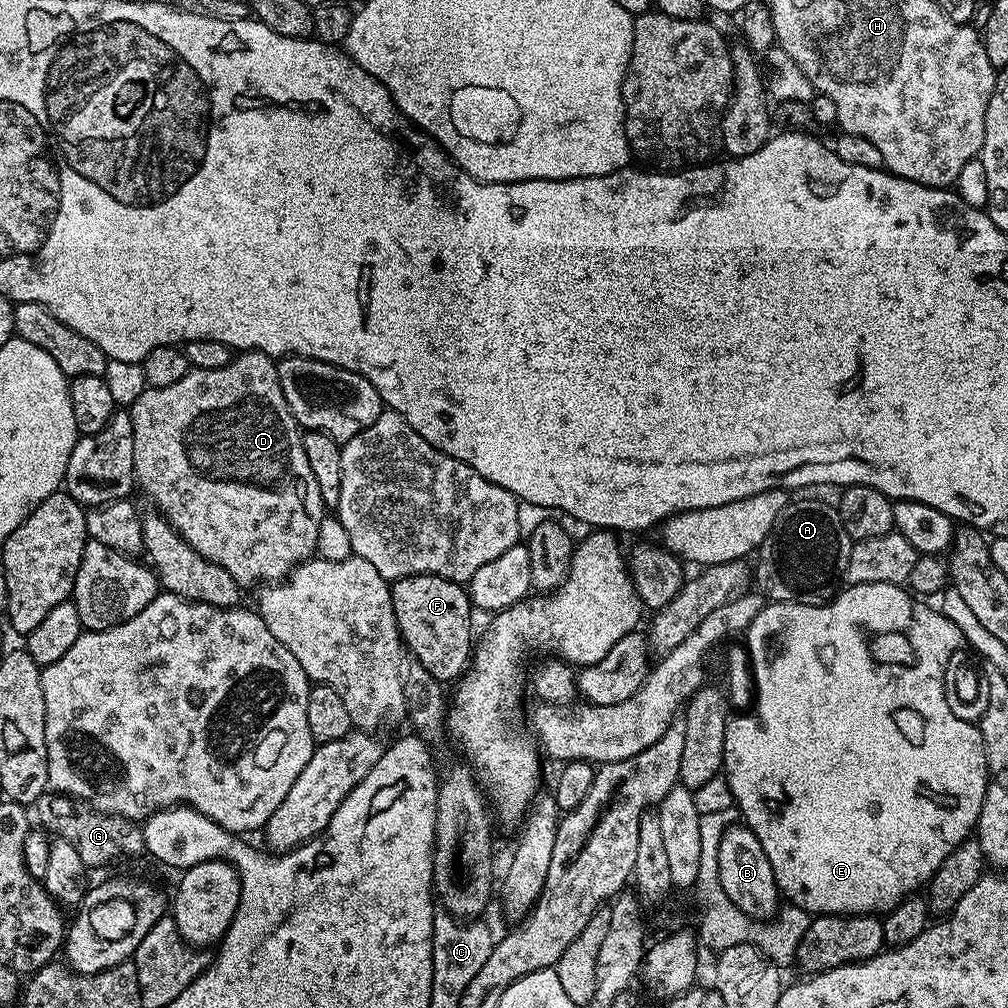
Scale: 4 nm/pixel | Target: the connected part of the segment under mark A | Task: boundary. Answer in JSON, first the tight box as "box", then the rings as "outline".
{"box":[754,500,853,604],"outline":[[[816,500],[790,502],[758,549],[756,564],[754,560],[755,587],[768,602],[826,604],[841,591],[853,543],[833,509],[831,512]]]}

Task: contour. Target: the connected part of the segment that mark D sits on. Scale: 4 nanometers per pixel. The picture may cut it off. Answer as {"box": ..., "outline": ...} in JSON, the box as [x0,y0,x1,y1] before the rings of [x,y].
{"box":[130,350,326,586],"outline":[[[244,350],[233,355],[232,361],[226,366],[218,366],[218,370],[192,368],[186,378],[174,382],[174,386],[146,387],[141,396],[130,405],[134,422],[134,480],[139,491],[141,488],[156,503],[153,504],[155,511],[165,516],[170,526],[174,526],[178,535],[190,546],[194,546],[194,550],[198,550],[202,558],[222,566],[222,570],[226,570],[226,574],[230,574],[230,578],[234,578],[242,586],[267,586],[283,581],[299,564],[313,559],[317,555],[320,521],[326,515],[318,478],[314,478],[314,470],[310,470],[310,462],[306,459],[302,429],[286,406],[286,398],[278,382],[276,365],[277,361],[264,352]]]}

